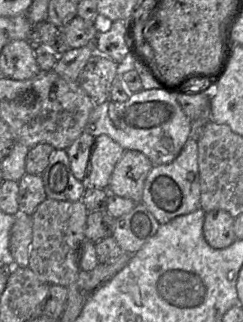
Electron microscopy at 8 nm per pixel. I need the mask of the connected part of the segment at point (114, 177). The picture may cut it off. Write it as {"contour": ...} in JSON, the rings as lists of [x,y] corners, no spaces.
{"contour":[[[125,150],[112,172],[107,191],[141,203],[146,177],[153,163],[142,152]]]}

